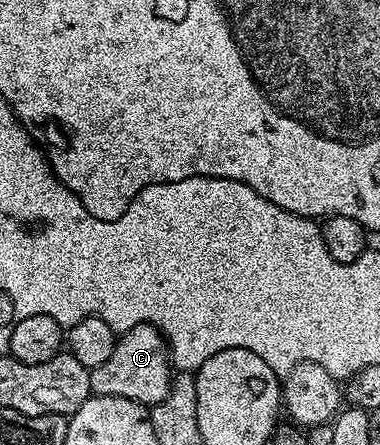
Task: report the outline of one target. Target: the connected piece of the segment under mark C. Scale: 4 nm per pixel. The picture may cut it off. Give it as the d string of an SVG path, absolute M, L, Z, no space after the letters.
M146 324L133 327L118 337L115 352L111 352L111 357L103 364L99 364L99 368L89 371L89 389L94 395L130 398L141 403L142 406L152 408L163 400L163 396L167 396L169 385L173 383L174 377L175 367L171 361L171 351L168 342L165 340L165 335L161 333L158 327Z

